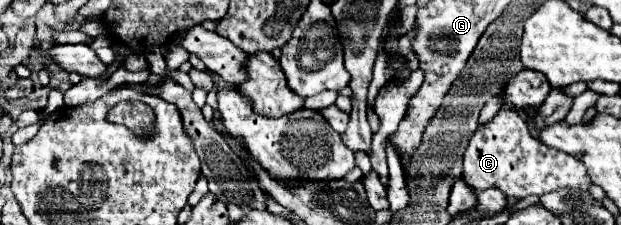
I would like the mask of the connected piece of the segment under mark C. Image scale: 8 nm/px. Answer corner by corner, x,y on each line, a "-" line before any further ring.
501,108
489,124
477,128
465,150
463,164
463,180
471,184
473,190
497,186
507,196
515,198
525,198
529,194
541,196
559,188
589,190
591,186
585,166
577,158
555,148
547,148
545,144
539,144
539,140
529,134
525,120
511,108

